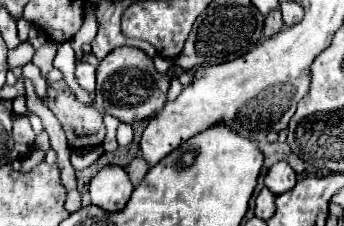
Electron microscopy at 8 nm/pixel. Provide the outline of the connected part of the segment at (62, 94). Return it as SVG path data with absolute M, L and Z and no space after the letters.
M64 80L48 84L48 96L44 104L56 114L64 132L70 136L72 148L86 148L86 146L100 146L106 126L104 126L104 112L96 106L82 104L66 86Z

